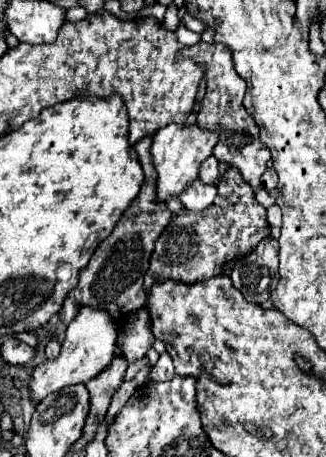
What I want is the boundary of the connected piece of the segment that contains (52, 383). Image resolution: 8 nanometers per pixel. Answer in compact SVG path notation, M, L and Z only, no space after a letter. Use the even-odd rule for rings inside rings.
M83 305L83 309L79 309L77 317L67 327L59 357L55 361L45 361L35 367L31 379L33 401L39 403L53 391L59 391L75 383L87 383L91 377L95 377L95 373L101 373L105 365L111 363L111 357L115 357L117 353L115 341L117 341L117 321L111 317L111 313L107 309L99 307L93 309L89 305Z

